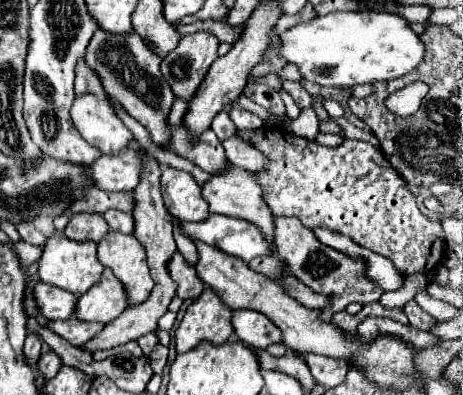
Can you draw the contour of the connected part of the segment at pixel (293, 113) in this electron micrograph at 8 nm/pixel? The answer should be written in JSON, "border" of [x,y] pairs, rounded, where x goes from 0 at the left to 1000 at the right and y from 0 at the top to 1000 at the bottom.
{"border":[[[605,228],[605,243],[609,243],[613,263],[618,263],[618,289],[622,289],[622,299],[635,304],[635,299],[648,289],[648,273],[639,268],[639,258],[631,253],[631,243],[626,243],[618,228]]]}

